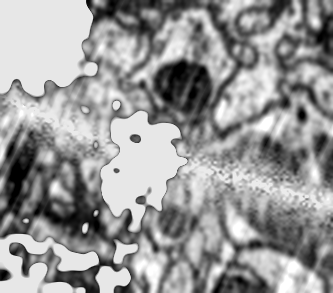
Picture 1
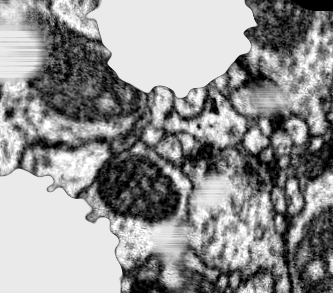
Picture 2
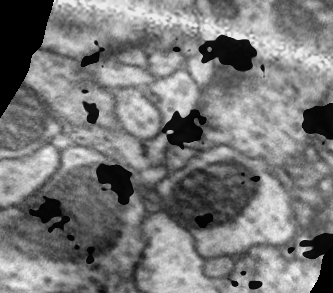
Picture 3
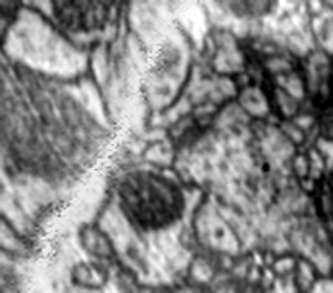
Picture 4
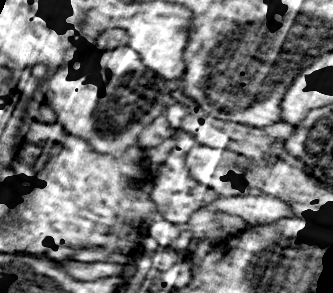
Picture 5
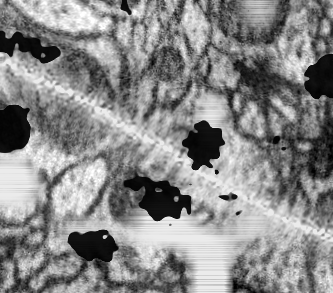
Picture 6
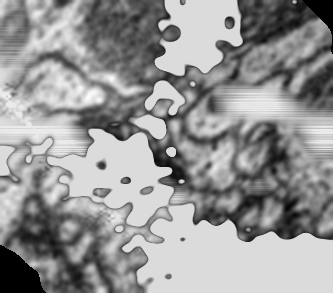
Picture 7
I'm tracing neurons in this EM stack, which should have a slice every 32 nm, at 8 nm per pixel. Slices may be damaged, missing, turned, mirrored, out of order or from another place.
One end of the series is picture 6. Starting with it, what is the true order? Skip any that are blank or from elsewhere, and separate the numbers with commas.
6, 1, 4, 7, 5, 2, 3

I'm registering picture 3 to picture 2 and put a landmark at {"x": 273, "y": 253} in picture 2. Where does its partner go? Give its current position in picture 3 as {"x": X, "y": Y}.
{"x": 317, "y": 79}

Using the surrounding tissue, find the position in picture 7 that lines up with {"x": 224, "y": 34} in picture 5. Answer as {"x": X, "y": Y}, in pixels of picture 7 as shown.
{"x": 92, "y": 35}

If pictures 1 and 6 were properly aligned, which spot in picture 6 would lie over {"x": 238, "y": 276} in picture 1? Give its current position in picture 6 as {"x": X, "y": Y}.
{"x": 112, "y": 6}

